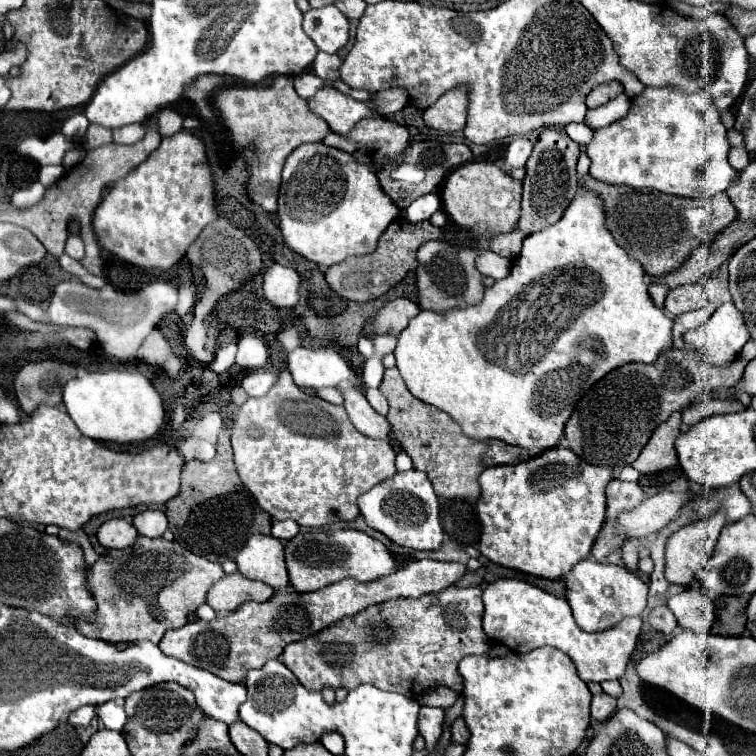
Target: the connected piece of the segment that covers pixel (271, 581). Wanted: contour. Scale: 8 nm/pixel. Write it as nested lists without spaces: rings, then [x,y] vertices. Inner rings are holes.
[[[253,535],[235,557],[239,571],[247,579],[257,579],[273,589],[287,589],[289,575],[285,569],[285,547],[271,535]]]

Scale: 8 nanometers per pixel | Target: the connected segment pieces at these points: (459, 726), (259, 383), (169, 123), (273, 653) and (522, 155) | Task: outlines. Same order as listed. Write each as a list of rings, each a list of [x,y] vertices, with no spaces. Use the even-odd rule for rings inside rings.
[[[458,718],[454,721],[452,724],[454,726],[451,727],[451,740],[454,743],[461,743],[461,744],[467,744],[470,733],[467,728],[466,723],[463,718]]]
[[[257,369],[257,371],[251,371],[243,377],[241,389],[249,397],[263,397],[275,385],[275,381],[277,381],[277,375],[273,375],[267,369]]]
[[[163,109],[163,111],[159,111],[157,117],[159,117],[161,135],[173,135],[183,129],[183,117],[173,109]]]
[[[433,559],[411,561],[385,579],[371,583],[359,583],[355,579],[343,579],[313,593],[277,593],[265,603],[243,603],[237,611],[217,617],[213,621],[191,621],[179,629],[169,629],[159,647],[169,657],[181,659],[193,667],[211,671],[231,683],[241,683],[249,669],[259,669],[269,659],[277,659],[289,643],[311,637],[343,617],[351,617],[369,605],[377,605],[389,599],[407,597],[417,599],[427,593],[439,593],[455,585],[467,571],[461,563],[445,563]]]
[[[517,137],[507,145],[505,161],[509,163],[509,167],[525,167],[531,151],[533,151],[533,143],[525,137]]]

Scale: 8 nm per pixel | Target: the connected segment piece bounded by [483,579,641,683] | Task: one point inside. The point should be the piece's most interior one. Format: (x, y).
(523, 617)

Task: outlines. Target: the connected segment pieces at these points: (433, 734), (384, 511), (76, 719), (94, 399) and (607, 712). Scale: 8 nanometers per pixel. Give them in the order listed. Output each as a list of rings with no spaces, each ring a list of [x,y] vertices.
[[[421,707],[419,709],[419,735],[425,739],[425,749],[429,755],[439,745],[443,719],[445,719],[445,711],[439,707]]]
[[[411,469],[405,473],[395,473],[393,477],[377,483],[373,489],[363,493],[357,503],[367,525],[387,535],[393,543],[421,551],[439,549],[443,541],[443,527],[439,521],[439,501],[431,481],[423,471]]]
[[[85,705],[85,707],[75,709],[75,711],[69,715],[67,723],[69,723],[69,725],[73,725],[73,727],[79,727],[79,725],[89,725],[93,717],[95,717],[95,705]]]
[[[131,371],[87,373],[83,377],[75,377],[63,387],[63,403],[79,431],[95,441],[145,441],[151,439],[165,423],[165,407],[161,395],[145,375]]]
[[[607,693],[593,695],[593,701],[591,701],[591,719],[595,719],[595,721],[609,719],[615,713],[615,705],[617,705],[617,699],[607,695]]]

